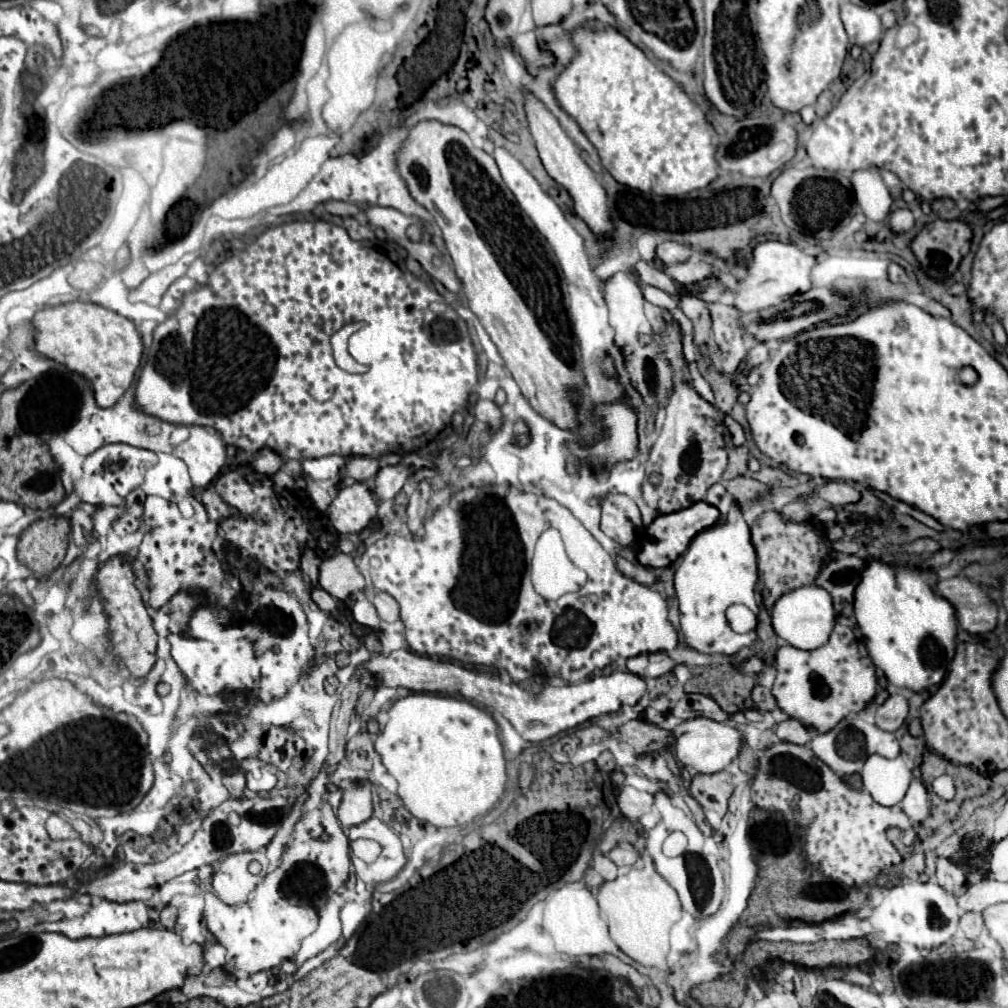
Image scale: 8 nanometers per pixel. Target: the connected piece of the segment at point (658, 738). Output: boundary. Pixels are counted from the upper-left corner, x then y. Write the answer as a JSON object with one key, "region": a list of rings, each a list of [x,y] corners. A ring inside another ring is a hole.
{"region":[[[629,720],[617,728],[619,740],[633,746],[637,754],[657,752],[659,748],[669,746],[669,732],[665,728],[655,728],[641,720]]]}

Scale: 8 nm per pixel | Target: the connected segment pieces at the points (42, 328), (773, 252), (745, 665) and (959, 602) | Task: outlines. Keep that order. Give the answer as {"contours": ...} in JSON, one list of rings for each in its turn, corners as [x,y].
{"contours":[[[[65,302],[39,310],[31,324],[35,328],[35,352],[85,376],[91,382],[95,400],[101,408],[113,406],[131,386],[133,372],[143,354],[141,336],[131,320],[93,302]]],[[[761,242],[753,248],[751,260],[747,262],[747,274],[737,280],[735,288],[735,308],[739,312],[755,312],[789,300],[793,294],[807,292],[811,288],[809,272],[815,266],[815,258],[805,254],[795,244],[783,242]]],[[[753,656],[753,658],[745,660],[745,662],[741,662],[741,670],[747,672],[747,674],[759,674],[759,672],[763,672],[763,660],[761,660],[761,656]]],[[[967,578],[937,580],[935,594],[953,604],[957,624],[969,634],[987,634],[997,626],[997,604]]]]}

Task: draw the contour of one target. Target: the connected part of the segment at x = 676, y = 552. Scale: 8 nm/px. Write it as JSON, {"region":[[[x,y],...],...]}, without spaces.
{"region":[[[697,502],[685,510],[679,510],[679,512],[673,512],[673,514],[665,514],[665,516],[657,516],[653,520],[653,524],[645,530],[645,536],[643,536],[643,548],[641,552],[637,554],[637,560],[643,564],[643,566],[649,566],[649,568],[665,568],[669,566],[671,562],[675,562],[683,550],[689,546],[689,542],[699,534],[703,532],[705,528],[711,528],[717,524],[717,520],[721,518],[721,512],[707,504],[707,502]]]}

